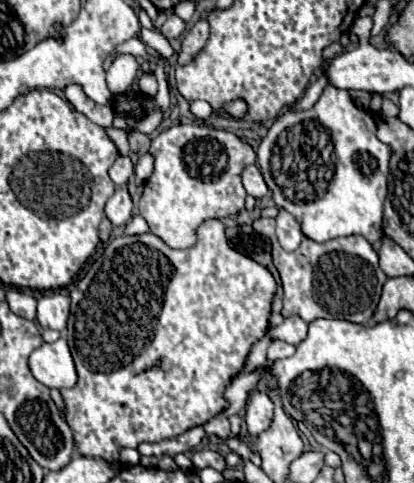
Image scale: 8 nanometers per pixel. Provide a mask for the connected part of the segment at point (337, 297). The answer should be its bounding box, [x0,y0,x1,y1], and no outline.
[252,219,388,325]

